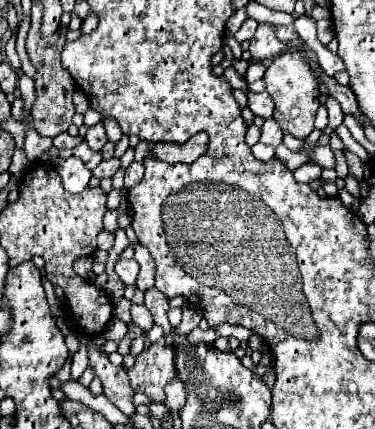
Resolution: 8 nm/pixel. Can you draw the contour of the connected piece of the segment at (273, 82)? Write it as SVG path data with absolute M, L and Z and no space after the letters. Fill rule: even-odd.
M287 50L269 64L269 68L265 70L263 82L265 82L265 90L271 94L275 102L273 118L279 122L281 130L285 134L293 134L295 138L305 140L315 130L313 122L315 122L315 114L319 108L319 96L321 96L319 82L311 66L307 64L307 60L297 50Z

